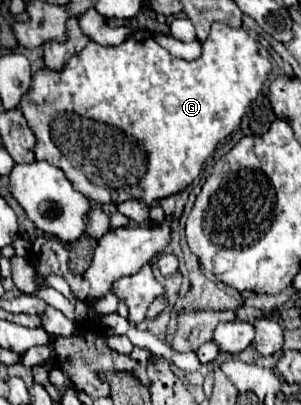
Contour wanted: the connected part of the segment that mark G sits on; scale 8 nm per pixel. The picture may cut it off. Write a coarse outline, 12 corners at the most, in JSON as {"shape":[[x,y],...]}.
{"shape":[[213,23],[35,73],[35,157],[97,203],[181,193],[271,73]]}

